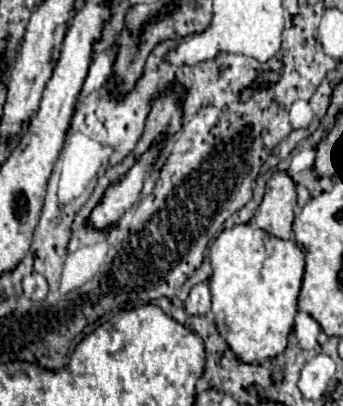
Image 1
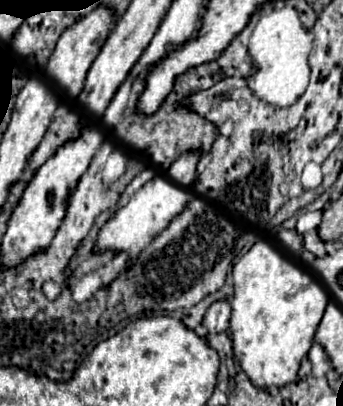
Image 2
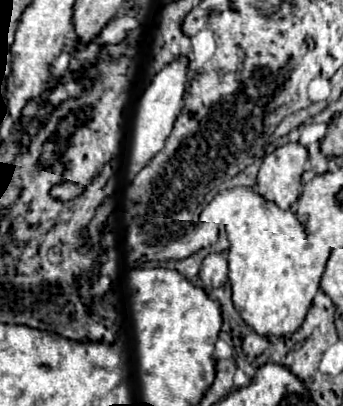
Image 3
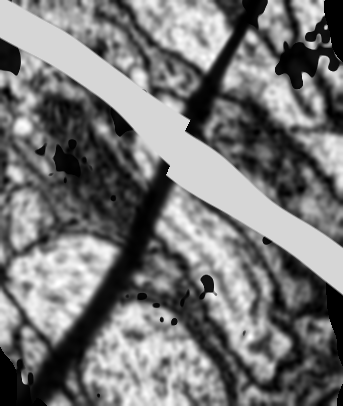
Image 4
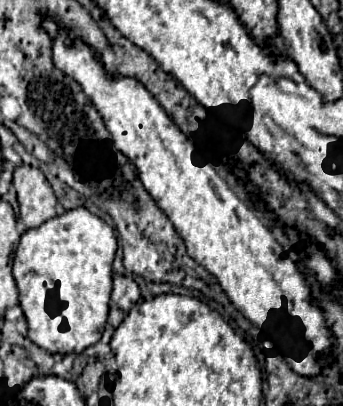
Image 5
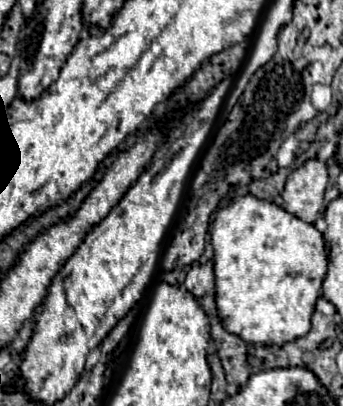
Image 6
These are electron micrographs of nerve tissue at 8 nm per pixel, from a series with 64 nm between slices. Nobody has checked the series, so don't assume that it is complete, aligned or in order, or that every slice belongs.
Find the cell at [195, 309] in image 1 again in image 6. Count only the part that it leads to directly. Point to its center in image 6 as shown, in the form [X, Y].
[200, 281]

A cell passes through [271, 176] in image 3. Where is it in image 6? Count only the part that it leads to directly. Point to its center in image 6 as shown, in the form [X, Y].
[303, 199]

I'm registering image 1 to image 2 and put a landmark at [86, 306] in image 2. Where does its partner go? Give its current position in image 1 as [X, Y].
[70, 299]

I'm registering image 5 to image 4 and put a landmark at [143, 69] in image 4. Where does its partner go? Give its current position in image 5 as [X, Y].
[119, 62]

